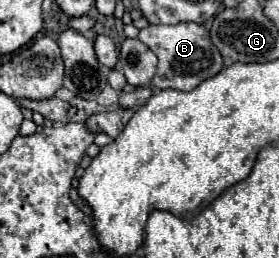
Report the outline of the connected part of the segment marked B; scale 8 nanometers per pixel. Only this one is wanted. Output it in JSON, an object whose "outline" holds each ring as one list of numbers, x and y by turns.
{"outline":[[180,22,176,26,156,26,150,24,148,28,140,30,138,40,144,42,156,56,158,56,158,70,152,80,152,86,164,90,164,88,176,88,176,90,192,90,202,80,212,78,222,70,222,56,212,44,208,32,204,26,194,22]]}

